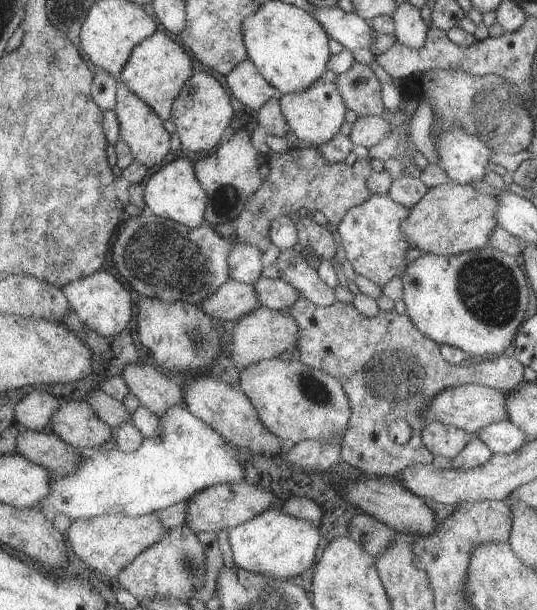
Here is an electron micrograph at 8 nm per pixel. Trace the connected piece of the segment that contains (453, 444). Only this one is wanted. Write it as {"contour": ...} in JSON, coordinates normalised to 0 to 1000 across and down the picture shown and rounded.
{"contour":[[[801,693],[784,705],[784,720],[791,736],[806,748],[849,748],[881,713],[866,705],[827,698],[819,693]]]}

